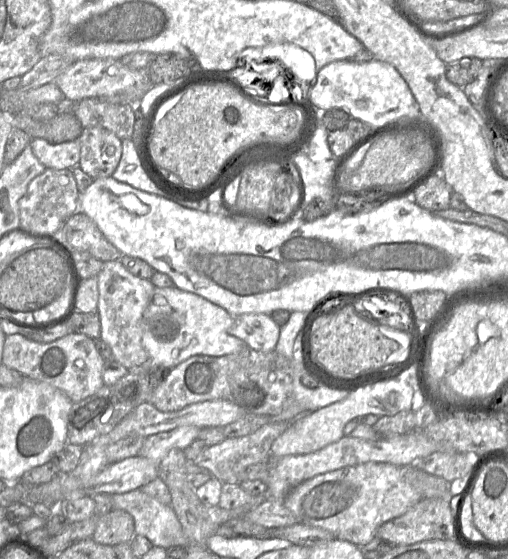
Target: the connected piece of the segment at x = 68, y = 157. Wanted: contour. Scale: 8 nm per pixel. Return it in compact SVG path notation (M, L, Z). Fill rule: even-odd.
M32 138L29 143L35 156L47 169L73 169L80 160L79 140L53 143L44 138Z

